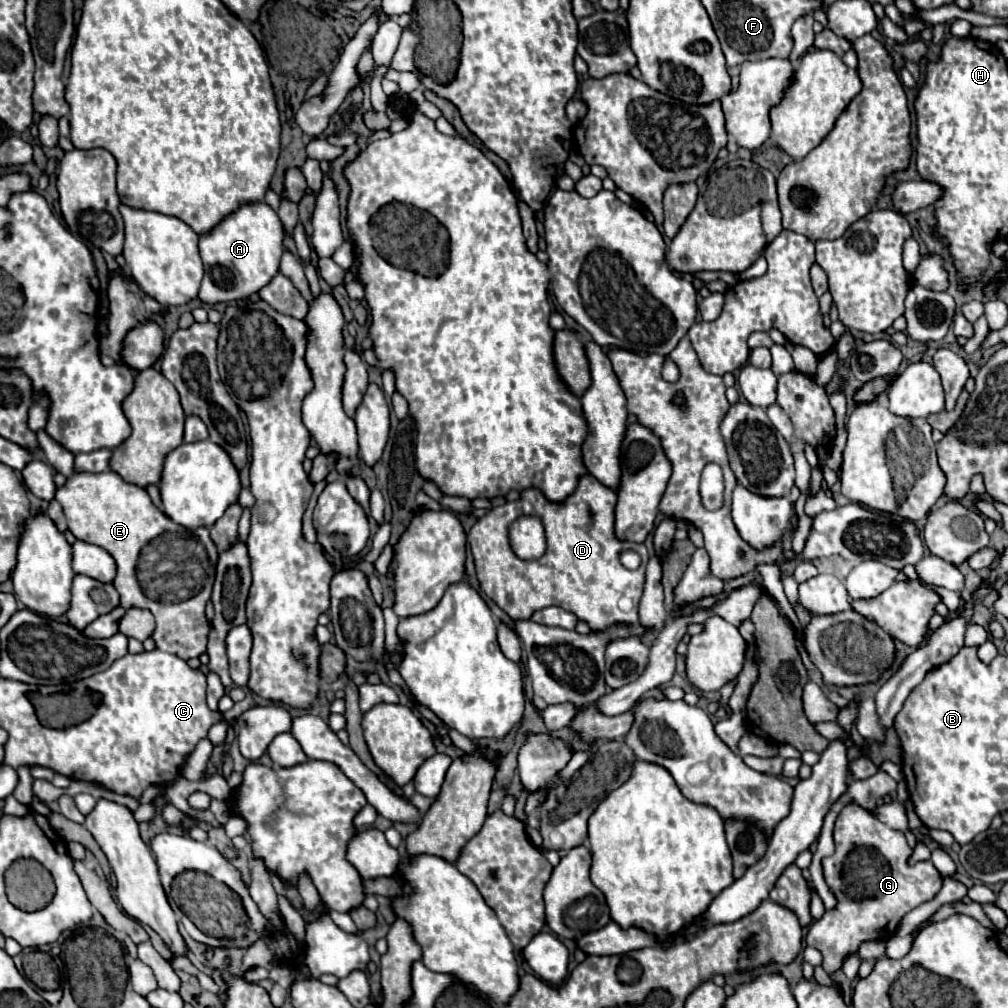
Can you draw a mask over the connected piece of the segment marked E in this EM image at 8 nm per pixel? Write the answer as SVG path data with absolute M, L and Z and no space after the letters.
M114 471L74 473L72 477L66 479L66 483L60 489L56 489L56 501L62 505L68 521L68 529L74 533L76 539L98 545L114 557L118 565L114 587L120 593L120 605L124 609L142 607L152 611L152 615L156 617L156 629L152 633L156 647L160 651L174 653L180 659L200 657L202 653L206 653L210 623L206 619L204 605L212 593L212 583L214 583L216 563L218 563L218 553L216 547L212 545L208 529L200 527L192 531L174 523L152 503L146 489L126 483Z

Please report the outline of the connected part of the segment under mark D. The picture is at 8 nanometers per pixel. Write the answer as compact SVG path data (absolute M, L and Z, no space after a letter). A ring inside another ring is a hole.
M584 473L578 479L576 491L570 493L560 503L548 501L540 489L528 487L520 493L520 499L490 509L480 521L476 521L476 525L468 533L468 543L474 555L476 577L478 577L480 589L516 621L530 619L532 613L542 607L558 605L574 613L578 619L586 621L590 629L594 631L600 631L602 627L608 627L610 623L636 623L638 601L642 597L642 587L644 587L644 571L648 563L648 549L638 543L622 543L614 537L614 503L616 503L616 491L602 485L594 475ZM524 515L538 517L544 525L546 553L540 559L524 561L510 547L510 525L518 517L524 517ZM624 551L636 551L642 557L642 563L638 569L630 571L620 563L620 555Z

